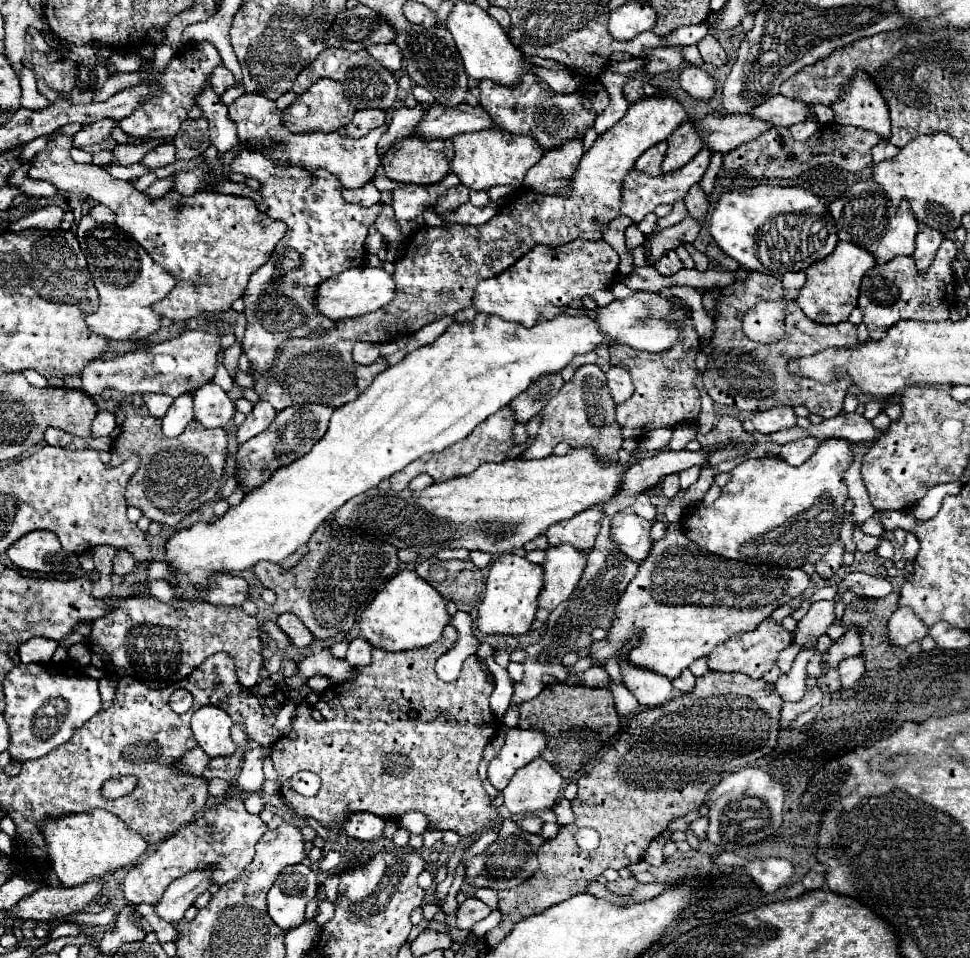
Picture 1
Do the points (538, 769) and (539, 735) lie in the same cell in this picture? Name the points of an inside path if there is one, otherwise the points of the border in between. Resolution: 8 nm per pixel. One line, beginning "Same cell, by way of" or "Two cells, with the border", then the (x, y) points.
Two cells, with the border (503, 791), (509, 785), (517, 770), (541, 757)

